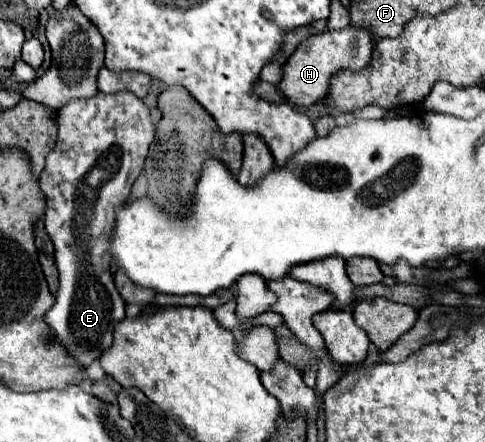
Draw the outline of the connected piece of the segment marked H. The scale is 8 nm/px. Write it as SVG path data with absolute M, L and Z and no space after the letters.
M352 25L340 29L340 31L324 31L320 35L308 37L296 51L290 55L290 59L282 65L282 79L278 83L280 93L284 99L296 107L310 107L316 101L322 101L330 87L330 77L340 71L358 71L364 69L370 61L374 43L366 29L356 29Z

